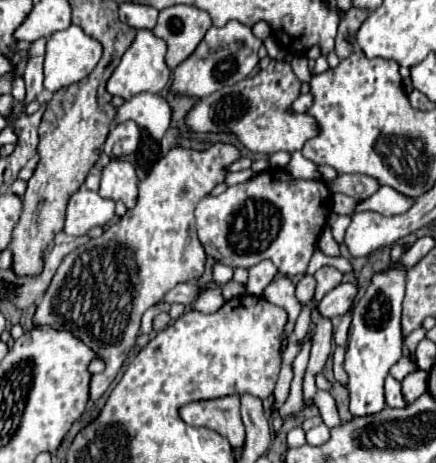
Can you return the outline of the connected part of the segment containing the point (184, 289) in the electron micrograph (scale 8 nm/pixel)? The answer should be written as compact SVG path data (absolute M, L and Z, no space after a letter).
M177 284L173 290L169 290L165 294L163 302L167 302L167 304L175 304L175 302L179 302L179 304L193 304L197 296L199 296L199 290L195 286L191 286L191 284Z

